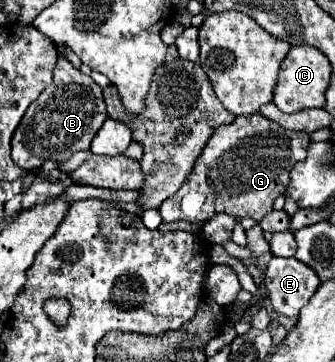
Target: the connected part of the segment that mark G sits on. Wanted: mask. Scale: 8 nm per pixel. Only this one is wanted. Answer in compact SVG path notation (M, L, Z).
M251 113L235 117L233 123L221 125L213 131L185 185L159 207L163 223L203 223L217 213L227 213L235 219L263 219L273 211L273 201L285 191L295 163L307 157L309 143L307 133L281 129L281 125L263 115Z

